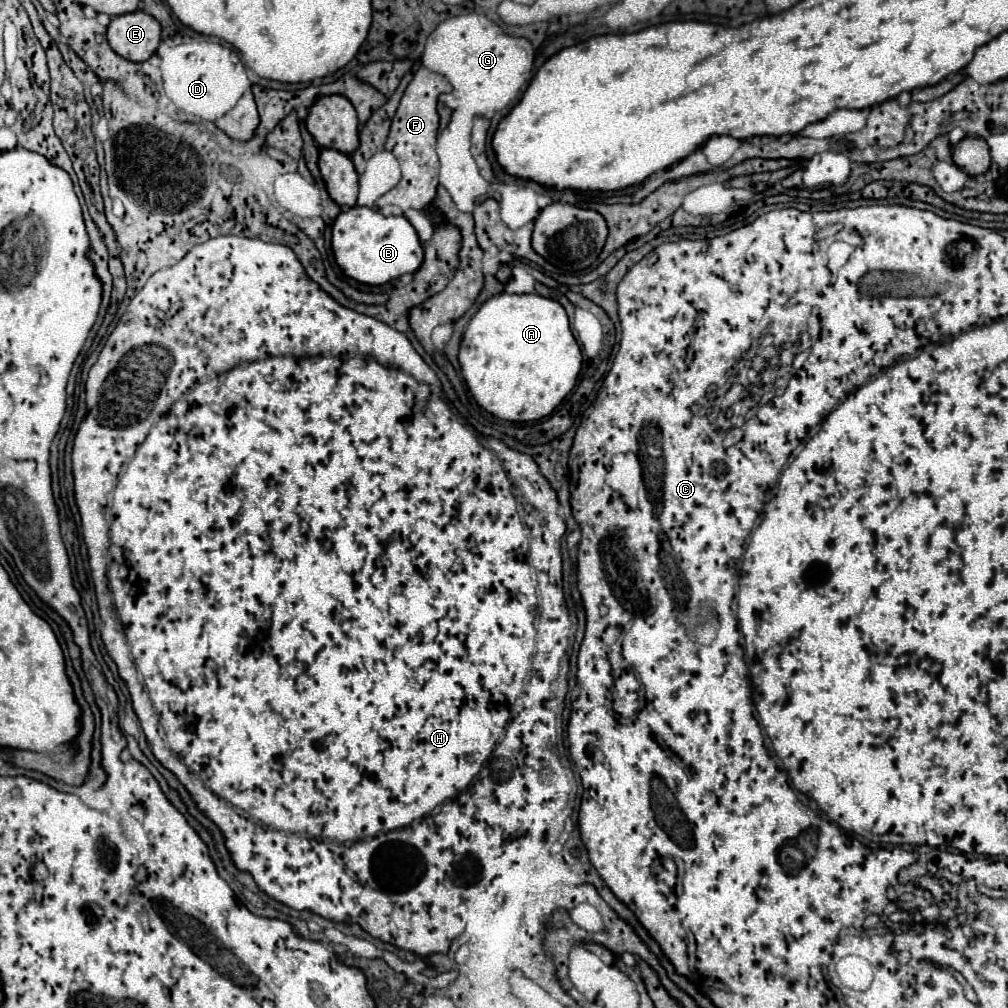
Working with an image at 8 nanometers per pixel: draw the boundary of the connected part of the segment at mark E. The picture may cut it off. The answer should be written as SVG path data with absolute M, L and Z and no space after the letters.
M145 11L125 13L111 19L107 41L117 55L129 61L145 61L161 41L161 25Z

